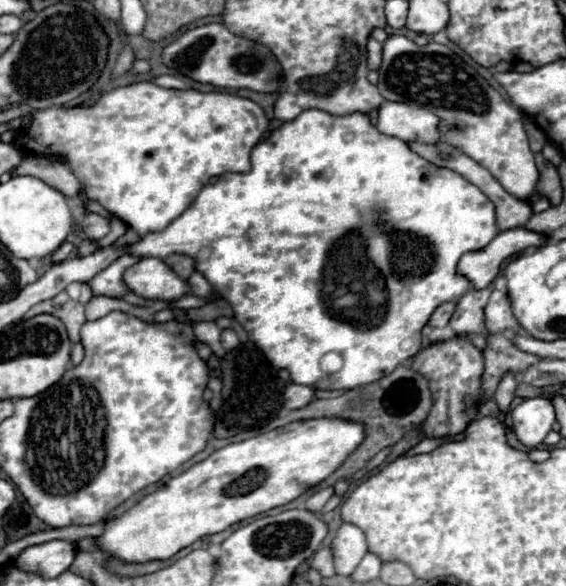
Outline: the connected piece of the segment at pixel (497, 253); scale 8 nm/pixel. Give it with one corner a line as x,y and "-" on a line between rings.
525,227
501,231
481,251
471,251
469,255
463,255
457,269
471,281
475,289
481,289
497,277
499,267
507,257
513,257
529,247
541,247
545,241
545,235
529,231

